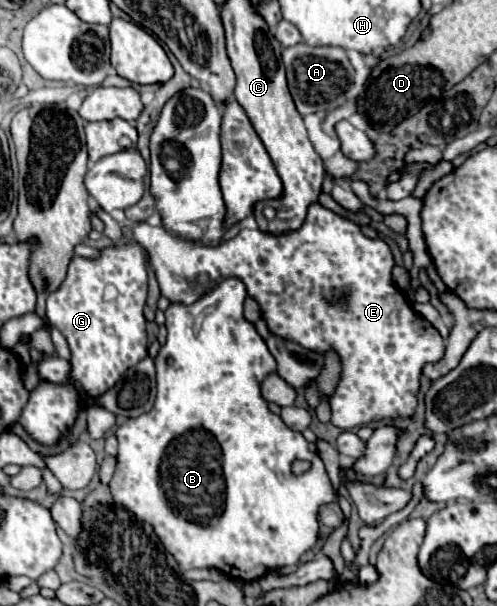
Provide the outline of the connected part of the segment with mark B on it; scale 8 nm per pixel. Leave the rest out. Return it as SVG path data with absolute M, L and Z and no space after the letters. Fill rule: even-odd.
M227 277L221 279L211 291L207 291L207 295L203 295L201 299L197 299L191 305L183 305L183 303L171 303L165 311L165 327L167 327L167 343L159 349L159 355L155 357L155 365L157 365L157 397L153 403L153 409L143 413L137 419L127 419L121 427L117 427L117 439L119 439L119 455L117 455L117 469L115 475L109 483L109 489L115 497L115 503L129 509L135 517L151 523L155 527L155 533L159 535L161 543L167 547L167 551L171 551L171 555L175 555L175 559L179 561L179 565L183 569L195 569L195 567L213 567L223 571L225 575L229 575L229 579L237 579L237 581L255 581L261 573L267 573L269 569L279 569L285 565L295 565L299 561L299 557L309 551L315 543L317 543L317 533L319 533L319 523L317 523L317 511L323 503L329 503L335 499L335 491L333 485L327 477L325 465L321 461L321 457L317 453L311 453L307 449L307 441L301 433L291 431L279 415L271 413L267 407L267 401L261 393L261 383L269 373L277 371L277 361L271 355L265 339L257 333L255 325L251 321L245 319L243 315L243 301L247 297L247 289L245 283L237 277ZM173 357L173 365L167 367L165 359ZM293 461L309 461L311 469L295 475L291 471Z

